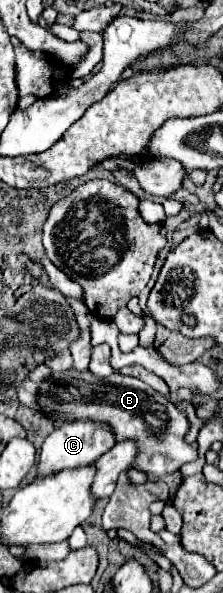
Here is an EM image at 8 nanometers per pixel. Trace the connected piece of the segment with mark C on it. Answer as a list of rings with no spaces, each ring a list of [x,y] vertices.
[[[97,420],[65,422],[57,426],[55,432],[49,434],[47,440],[43,442],[39,464],[37,464],[37,476],[59,472],[63,468],[77,468],[77,466],[93,464],[93,460],[103,456],[109,448],[113,448],[113,444],[115,444],[115,430],[107,422],[97,422]]]

